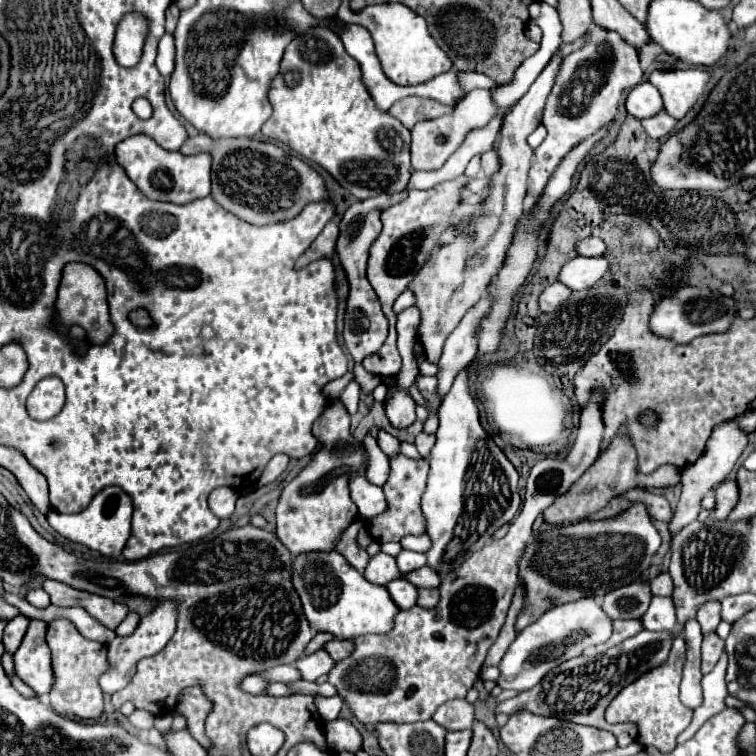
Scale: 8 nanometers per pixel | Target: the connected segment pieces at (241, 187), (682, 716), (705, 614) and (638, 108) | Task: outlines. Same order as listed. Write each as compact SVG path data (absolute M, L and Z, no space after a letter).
M197 135L189 137L185 145L181 147L183 155L193 155L197 149L203 153L207 151L213 159L213 175L211 175L211 197L227 211L237 215L241 221L247 221L251 225L269 225L269 223L281 223L289 221L299 211L313 201L325 201L325 185L323 179L315 169L311 169L303 159L293 157L289 151L281 149L275 143L265 143L265 141L255 141L255 139L211 139L207 135Z
M675 637L672 643L671 655L669 659L639 677L639 681L627 685L607 707L605 719L609 723L635 723L639 727L639 743L641 745L651 745L657 747L659 751L671 751L675 747L677 735L689 725L691 721L691 709L687 709L679 701L679 681L681 681L681 671L686 659L686 645L682 637Z
M708 601L699 608L696 619L703 635L716 630L721 622L720 612L721 605L718 601Z
M645 81L629 91L625 107L629 115L637 119L647 119L663 111L663 99L661 99L661 93L651 83Z

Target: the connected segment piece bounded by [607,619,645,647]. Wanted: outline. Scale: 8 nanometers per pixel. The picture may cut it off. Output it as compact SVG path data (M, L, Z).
M617 619L617 621L613 621L613 637L609 639L609 647L613 647L613 645L619 645L621 641L625 641L627 637L633 637L633 635L637 635L639 631L643 631L645 627L643 627L643 623L641 623L641 619Z

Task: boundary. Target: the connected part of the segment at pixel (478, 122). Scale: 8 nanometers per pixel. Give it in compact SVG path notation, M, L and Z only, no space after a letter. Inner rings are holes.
M473 89L471 93L467 93L463 97L463 101L459 101L459 105L455 105L451 115L437 117L437 119L427 119L427 121L417 123L411 129L411 135L413 135L411 163L413 163L413 169L415 171L439 169L451 157L451 153L455 153L455 149L463 143L463 139L467 137L469 131L485 127L495 115L497 115L497 105L493 103L491 93L487 89Z

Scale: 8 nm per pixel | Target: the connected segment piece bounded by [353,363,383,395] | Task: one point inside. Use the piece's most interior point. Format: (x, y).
(368, 381)

